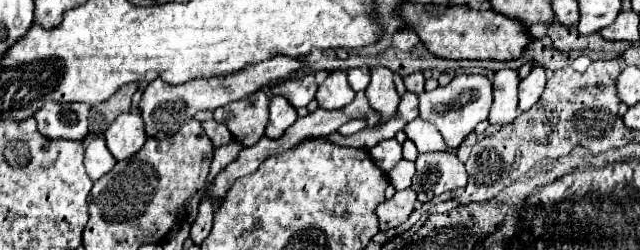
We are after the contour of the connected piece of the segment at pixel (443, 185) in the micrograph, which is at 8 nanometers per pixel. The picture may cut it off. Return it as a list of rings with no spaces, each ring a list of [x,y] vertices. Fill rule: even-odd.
[[[449,151],[443,153],[419,153],[417,173],[411,189],[417,191],[421,203],[459,187],[467,185],[465,165]]]

